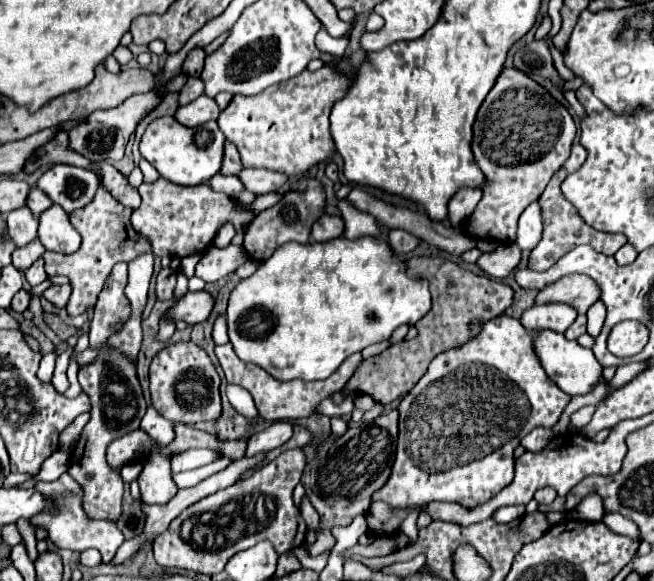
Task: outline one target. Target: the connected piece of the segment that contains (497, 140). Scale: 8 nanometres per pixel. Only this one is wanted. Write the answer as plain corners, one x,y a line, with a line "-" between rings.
504,68
502,74
498,76
494,88
488,92
486,100
482,102
482,106
480,106
480,110
478,110
478,116
476,116
476,122
474,122
472,152
474,152
474,156
476,156
476,162
478,162
478,166
480,166
480,170
482,170
484,176
486,176
486,184
484,184
484,188
482,188
482,200
478,202
478,206
476,206
476,210
472,212
472,216
466,220
466,232
468,232
470,236
474,236
474,238
490,238
490,240
498,240
498,242
514,242
514,240
516,240
516,222
518,222
520,214
524,212
524,208
526,208
532,200
538,200
538,196
544,192
548,180
552,178
552,174
568,160
568,156
570,156
570,146
572,146
574,136
576,136
576,126
574,126
574,120
572,120
570,112
568,112
560,102
556,102
556,100
548,94
548,90
544,90
536,80
532,80
532,78
526,76
524,72
520,72
520,70
516,70
516,68

